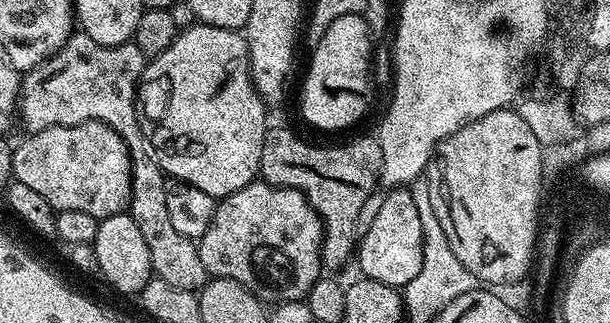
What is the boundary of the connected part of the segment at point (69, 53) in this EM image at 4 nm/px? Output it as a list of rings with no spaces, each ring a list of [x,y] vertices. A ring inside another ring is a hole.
[[[78,31],[70,35],[65,45],[46,58],[42,64],[36,64],[34,68],[24,73],[19,91],[19,116],[21,112],[21,120],[26,128],[24,131],[29,134],[47,130],[53,124],[82,124],[88,120],[98,120],[114,128],[129,147],[129,157],[133,162],[133,194],[127,212],[132,216],[135,226],[139,226],[139,234],[143,234],[143,242],[147,242],[147,254],[151,254],[154,277],[167,282],[167,286],[175,286],[175,290],[200,293],[210,279],[209,271],[203,266],[203,258],[199,258],[197,241],[179,234],[179,230],[175,230],[175,225],[167,215],[165,193],[167,177],[162,172],[152,147],[147,143],[146,129],[141,129],[137,89],[146,63],[147,57],[139,50],[136,42],[119,46],[103,46],[92,40],[85,32]]]

